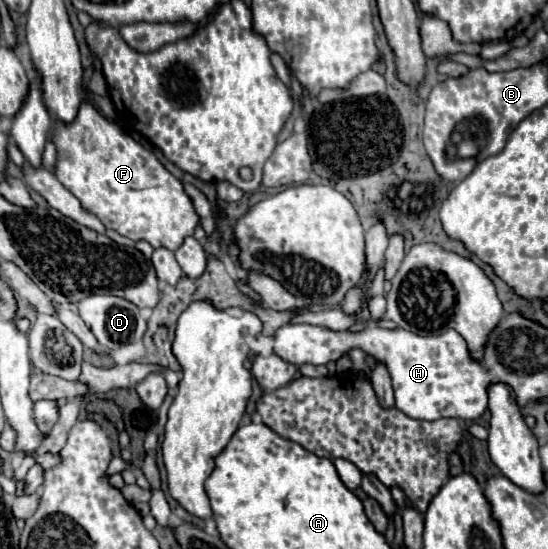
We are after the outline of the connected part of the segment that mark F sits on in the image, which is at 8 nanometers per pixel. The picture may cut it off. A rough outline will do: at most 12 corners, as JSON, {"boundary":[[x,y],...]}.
{"boundary":[[89,102],[57,180],[107,228],[175,252],[201,226],[177,180]]}

